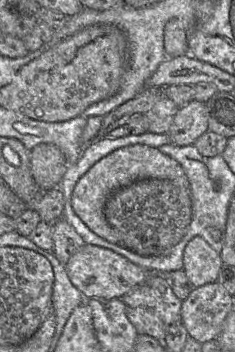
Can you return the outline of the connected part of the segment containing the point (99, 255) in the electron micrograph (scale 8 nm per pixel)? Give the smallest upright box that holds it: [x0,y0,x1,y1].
[65,244,190,299]

